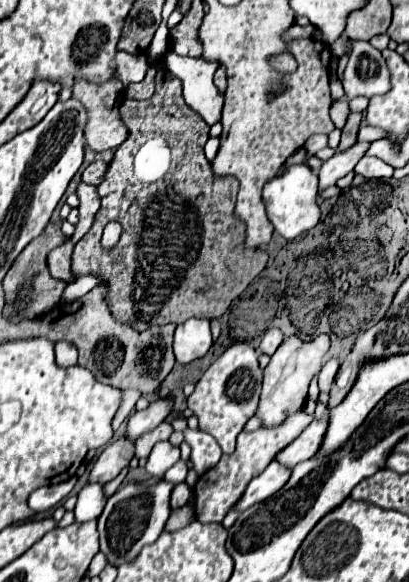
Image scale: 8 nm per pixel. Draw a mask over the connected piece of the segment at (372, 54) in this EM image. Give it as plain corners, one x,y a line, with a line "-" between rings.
353,43
353,51
345,69
343,89
347,99
355,99
359,95
371,99
375,95
385,95
391,89
391,73
385,65
385,59
371,43

